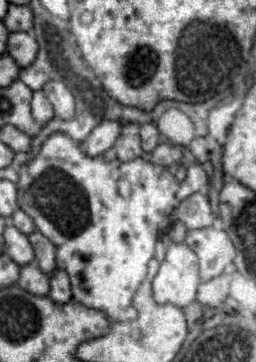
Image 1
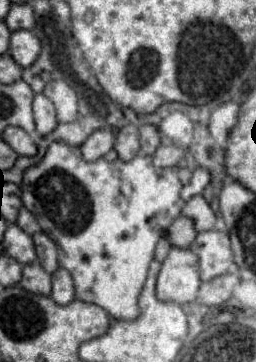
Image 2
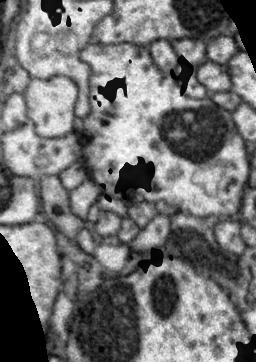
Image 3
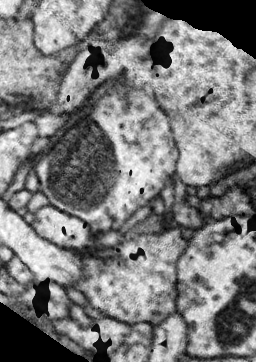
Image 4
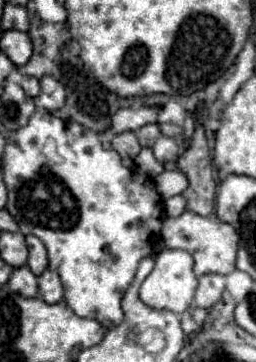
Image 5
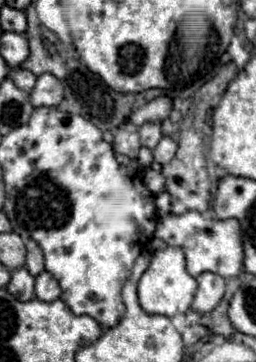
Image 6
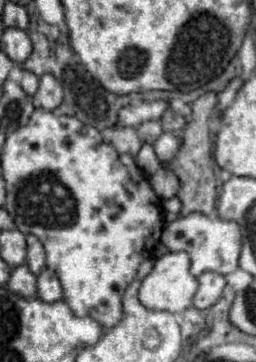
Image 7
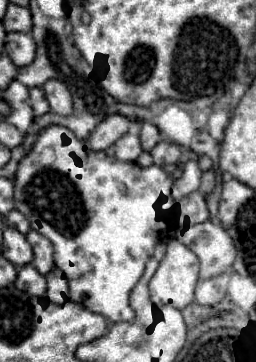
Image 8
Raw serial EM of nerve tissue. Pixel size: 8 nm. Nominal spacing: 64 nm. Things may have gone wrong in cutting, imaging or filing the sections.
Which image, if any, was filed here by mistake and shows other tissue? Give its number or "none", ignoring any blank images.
4

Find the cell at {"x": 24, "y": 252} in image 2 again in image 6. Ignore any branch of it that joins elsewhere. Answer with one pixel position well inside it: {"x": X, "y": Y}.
{"x": 11, "y": 248}

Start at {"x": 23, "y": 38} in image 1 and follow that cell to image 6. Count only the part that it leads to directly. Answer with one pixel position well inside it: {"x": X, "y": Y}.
{"x": 14, "y": 48}

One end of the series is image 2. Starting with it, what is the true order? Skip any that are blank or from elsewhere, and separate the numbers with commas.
2, 1, 8, 3, 5, 7, 6

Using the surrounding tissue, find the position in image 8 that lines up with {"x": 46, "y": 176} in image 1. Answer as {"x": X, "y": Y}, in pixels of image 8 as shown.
{"x": 46, "y": 176}

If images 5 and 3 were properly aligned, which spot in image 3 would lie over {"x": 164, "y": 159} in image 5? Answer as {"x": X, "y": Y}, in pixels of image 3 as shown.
{"x": 105, "y": 215}

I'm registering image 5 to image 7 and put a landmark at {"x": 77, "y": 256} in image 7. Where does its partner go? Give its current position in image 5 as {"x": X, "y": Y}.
{"x": 77, "y": 257}

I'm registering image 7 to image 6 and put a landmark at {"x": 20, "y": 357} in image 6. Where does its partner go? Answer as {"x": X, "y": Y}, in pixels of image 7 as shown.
{"x": 18, "y": 359}

